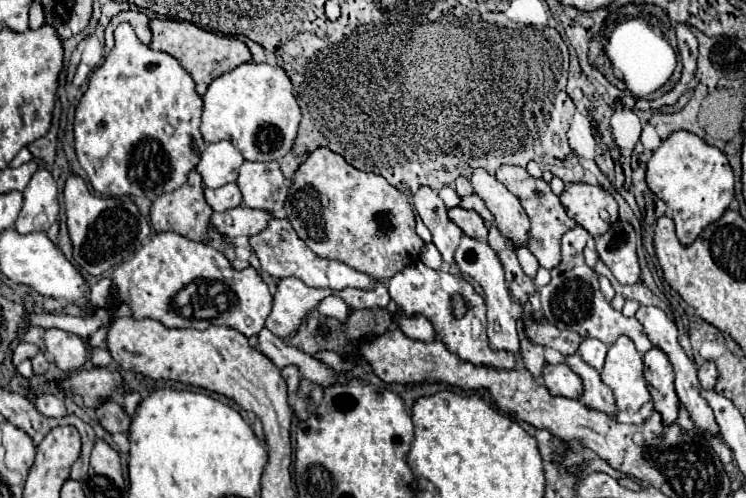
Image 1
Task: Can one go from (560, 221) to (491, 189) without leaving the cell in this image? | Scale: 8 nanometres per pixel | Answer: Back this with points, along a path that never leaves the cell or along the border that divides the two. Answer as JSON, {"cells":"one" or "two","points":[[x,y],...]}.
{"cells":"two","points":[[495,176],[519,199],[525,213],[529,216],[531,240],[528,247]]}

